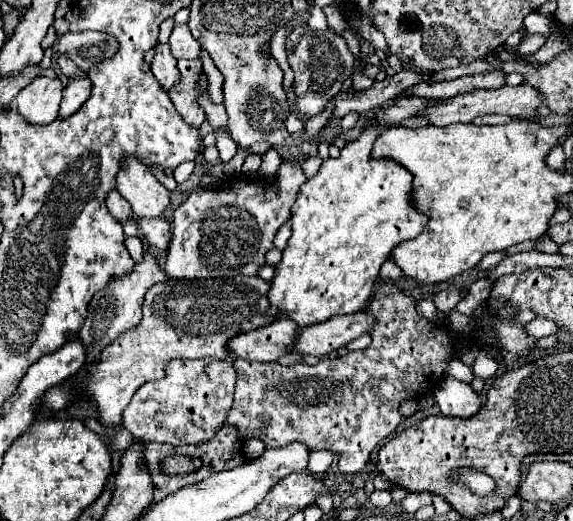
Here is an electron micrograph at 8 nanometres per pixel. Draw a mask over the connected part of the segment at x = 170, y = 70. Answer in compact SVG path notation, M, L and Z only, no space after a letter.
M157 45L157 55L151 61L151 71L159 85L169 91L171 87L179 85L179 69L177 69L177 59L171 55L169 45Z

